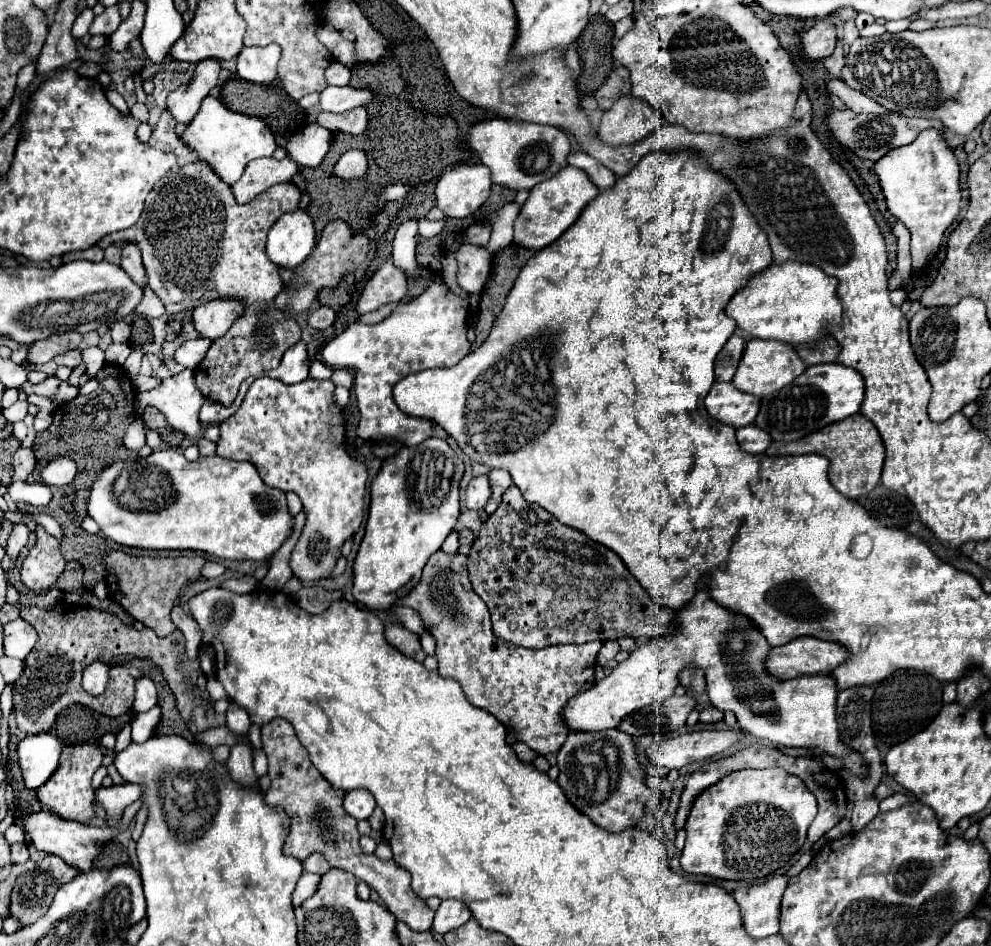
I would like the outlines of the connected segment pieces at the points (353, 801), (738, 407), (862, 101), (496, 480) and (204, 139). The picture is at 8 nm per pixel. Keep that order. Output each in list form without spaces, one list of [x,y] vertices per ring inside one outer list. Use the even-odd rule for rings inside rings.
[[[353,789],[345,793],[343,807],[355,819],[369,819],[375,809],[375,797],[367,789]]]
[[[713,383],[705,397],[705,407],[711,417],[733,427],[751,425],[759,411],[759,397],[739,391],[733,383]]]
[[[835,79],[835,81],[827,81],[827,89],[829,93],[837,95],[849,109],[853,109],[855,113],[891,113],[887,111],[885,107],[881,107],[877,101],[873,101],[871,97],[847,87],[841,79]]]
[[[493,469],[493,471],[489,473],[489,479],[491,479],[491,491],[493,491],[493,495],[491,495],[491,499],[489,499],[487,507],[485,507],[487,515],[495,513],[495,509],[501,505],[503,493],[513,485],[511,475],[509,475],[507,471],[503,471],[503,469]]]
[[[215,97],[203,99],[199,113],[187,125],[181,139],[189,147],[193,147],[193,151],[197,151],[201,159],[205,159],[213,167],[213,171],[217,171],[217,175],[221,175],[221,179],[225,179],[225,183],[229,185],[233,185],[243,175],[243,169],[249,161],[259,157],[271,157],[273,151],[277,149],[273,133],[263,119],[229,111]]]

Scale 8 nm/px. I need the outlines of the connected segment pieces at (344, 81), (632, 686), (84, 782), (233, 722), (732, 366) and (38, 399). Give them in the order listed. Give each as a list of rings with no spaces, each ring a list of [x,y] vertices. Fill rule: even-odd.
[[[331,61],[331,65],[325,71],[325,77],[327,77],[329,85],[349,85],[351,69],[341,65],[341,63],[337,63],[337,61]]]
[[[701,587],[693,601],[677,611],[677,629],[671,635],[665,635],[661,639],[653,639],[647,645],[641,645],[635,649],[627,661],[619,663],[605,679],[597,681],[589,691],[575,695],[569,699],[565,709],[561,711],[561,719],[565,721],[569,731],[607,731],[615,729],[621,719],[633,711],[639,711],[643,707],[663,703],[669,695],[675,693],[675,687],[679,683],[679,673],[685,667],[701,667],[707,677],[707,693],[709,701],[719,711],[731,711],[737,717],[737,723],[741,729],[753,733],[757,739],[771,741],[775,745],[787,745],[787,747],[817,747],[827,751],[829,755],[843,761],[843,769],[839,771],[841,777],[847,773],[865,773],[865,763],[857,751],[847,749],[839,741],[837,733],[837,721],[835,721],[835,699],[837,699],[837,687],[829,675],[803,675],[793,681],[775,681],[765,671],[765,657],[767,651],[771,651],[771,645],[767,639],[763,639],[761,631],[757,631],[753,625],[747,623],[745,617],[733,615],[725,607],[717,605],[713,599],[709,599],[707,589]]]
[[[87,743],[87,745],[67,747],[61,757],[61,767],[55,771],[53,779],[49,779],[49,783],[45,783],[45,787],[37,791],[37,799],[41,801],[41,805],[53,811],[55,815],[59,815],[61,819],[69,819],[69,821],[89,823],[95,817],[105,819],[105,809],[101,803],[97,803],[95,791],[91,787],[91,777],[101,767],[101,759],[103,753],[99,745]]]
[[[231,703],[225,715],[227,715],[227,727],[229,727],[233,733],[237,733],[237,735],[245,735],[245,733],[249,731],[251,721],[249,721],[247,713],[245,713],[241,707],[237,707],[235,703]]]
[[[731,335],[715,359],[715,381],[731,381],[733,379],[739,359],[743,355],[743,349],[745,349],[743,337]]]
[[[36,394],[28,396],[28,402],[39,407],[39,412],[34,419],[34,429],[36,432],[43,432],[51,425],[55,408],[51,401],[46,397]]]

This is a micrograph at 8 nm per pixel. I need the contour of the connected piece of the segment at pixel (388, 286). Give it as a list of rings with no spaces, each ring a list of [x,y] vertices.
[[[385,261],[373,277],[365,283],[363,293],[357,301],[357,313],[369,313],[377,307],[393,301],[401,301],[407,293],[407,277],[401,269],[397,269],[391,261]]]

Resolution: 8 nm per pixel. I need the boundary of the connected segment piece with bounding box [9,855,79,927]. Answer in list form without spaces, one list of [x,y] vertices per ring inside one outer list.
[[[49,855],[33,871],[27,871],[17,877],[11,891],[9,915],[17,917],[19,923],[31,925],[49,909],[57,889],[79,875],[77,869],[69,867],[63,859]]]

